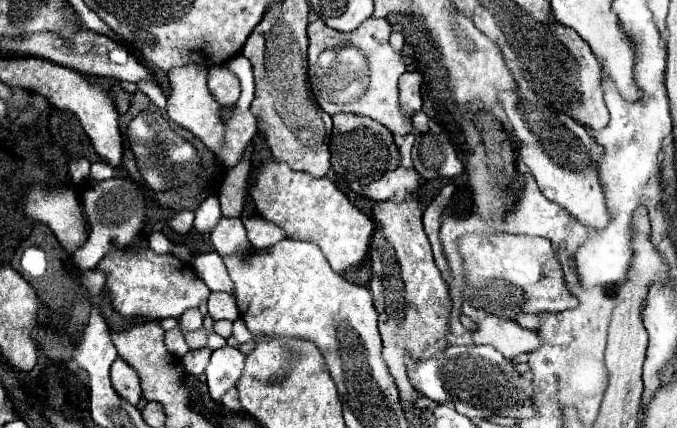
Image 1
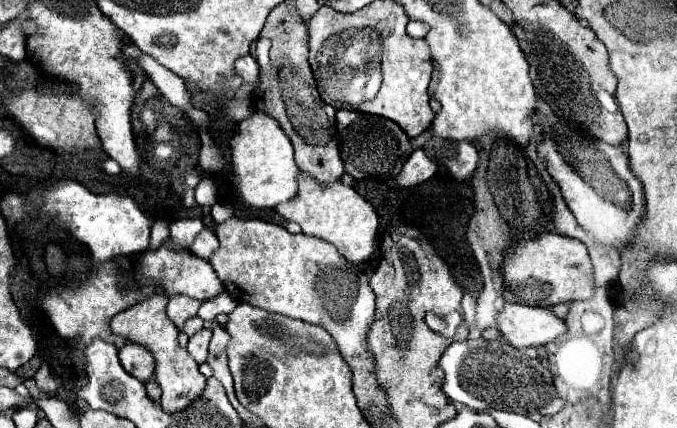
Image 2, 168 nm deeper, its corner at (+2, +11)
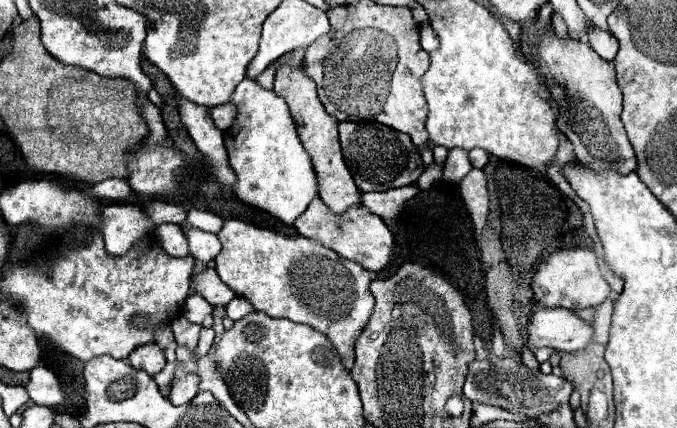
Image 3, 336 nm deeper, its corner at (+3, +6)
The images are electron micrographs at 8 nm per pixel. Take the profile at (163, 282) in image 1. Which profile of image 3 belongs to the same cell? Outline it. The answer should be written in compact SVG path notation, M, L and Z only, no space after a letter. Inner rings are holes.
M210 267L204 269L204 271L200 271L200 273L194 273L194 275L192 275L190 289L192 289L192 293L204 297L210 305L216 305L216 307L218 307L218 305L226 307L228 301L234 299L232 289L228 289L228 287L220 281L218 273L216 273L214 269L210 269Z

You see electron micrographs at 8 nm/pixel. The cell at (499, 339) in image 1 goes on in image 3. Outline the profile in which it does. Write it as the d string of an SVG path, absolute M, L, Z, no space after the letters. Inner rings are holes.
M540 309L530 315L526 345L530 351L550 347L554 351L578 351L592 339L592 327L568 309Z

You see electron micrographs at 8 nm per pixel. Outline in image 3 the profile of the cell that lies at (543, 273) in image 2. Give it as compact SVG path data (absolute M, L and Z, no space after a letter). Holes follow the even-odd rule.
M558 249L550 257L546 257L534 273L532 281L532 301L542 307L564 307L564 309L586 309L600 305L610 293L608 283L602 279L596 255L592 249Z

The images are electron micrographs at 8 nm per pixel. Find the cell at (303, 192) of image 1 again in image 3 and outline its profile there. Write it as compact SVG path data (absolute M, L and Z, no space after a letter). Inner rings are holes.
M316 197L308 205L308 209L294 221L294 227L302 237L320 241L324 247L330 247L338 255L360 263L368 271L380 271L388 267L394 253L394 237L390 229L386 227L382 217L370 213L364 205L350 207L342 215L336 215L328 209L328 205L324 205L324 201L320 201L320 197Z

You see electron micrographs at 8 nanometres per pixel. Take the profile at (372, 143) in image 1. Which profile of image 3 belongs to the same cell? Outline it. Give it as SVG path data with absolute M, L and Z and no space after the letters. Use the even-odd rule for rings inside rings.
M342 121L338 129L346 167L350 169L360 191L388 191L404 185L414 185L422 175L424 165L418 147L406 133L394 131L376 121Z

